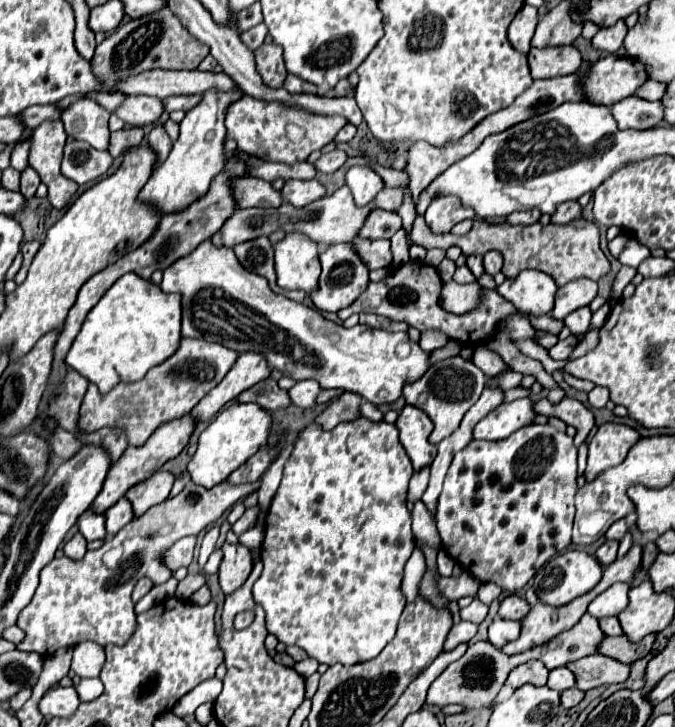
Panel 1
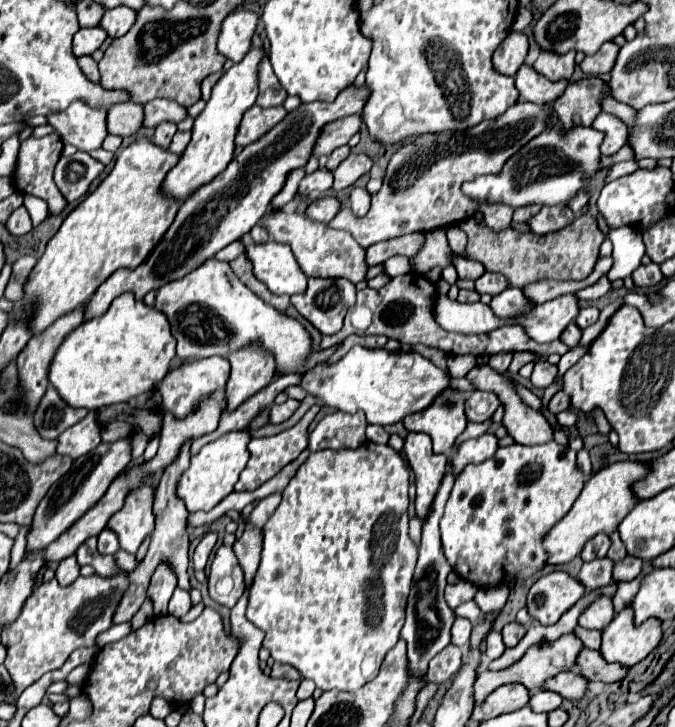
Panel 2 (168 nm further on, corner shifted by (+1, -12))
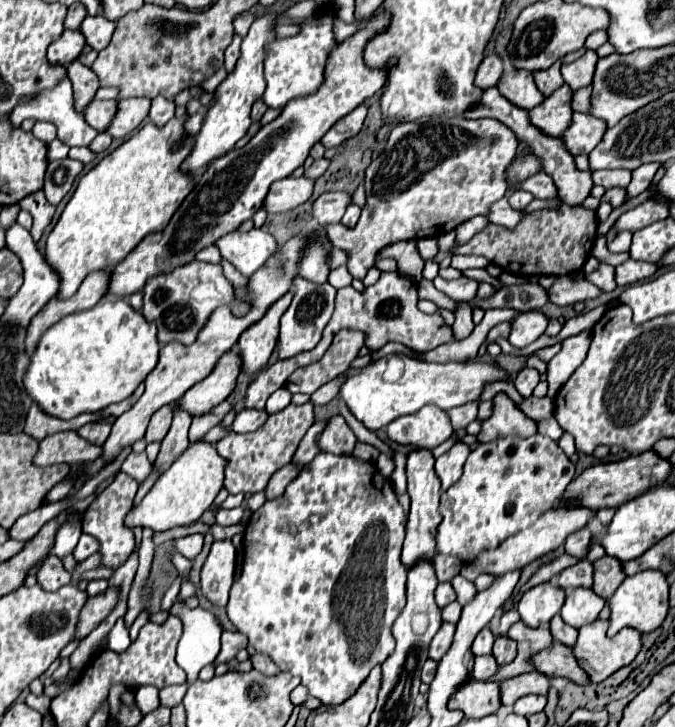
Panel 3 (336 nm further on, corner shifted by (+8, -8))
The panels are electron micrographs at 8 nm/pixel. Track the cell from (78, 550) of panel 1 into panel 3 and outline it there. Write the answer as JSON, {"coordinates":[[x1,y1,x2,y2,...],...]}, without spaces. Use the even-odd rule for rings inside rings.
{"coordinates":[[48,556,42,566,38,568,38,574,36,574,36,580,38,584,44,588,44,590,58,590,66,584,72,582,72,576,68,570,64,570,62,566,62,560,56,558,56,556]]}

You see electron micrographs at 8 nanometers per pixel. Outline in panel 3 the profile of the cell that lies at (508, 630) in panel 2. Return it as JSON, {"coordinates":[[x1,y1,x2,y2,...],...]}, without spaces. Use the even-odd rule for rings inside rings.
{"coordinates":[[508,636,496,638,494,648,492,648,492,656,496,658,498,666,510,664,516,658,516,644,514,644,514,640,510,640]]}

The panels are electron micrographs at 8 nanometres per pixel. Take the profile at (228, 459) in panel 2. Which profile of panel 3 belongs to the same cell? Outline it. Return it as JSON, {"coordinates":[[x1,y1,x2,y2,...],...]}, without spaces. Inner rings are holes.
{"coordinates":[[196,442,180,454,174,464,156,480,150,492,136,504,124,518,126,528,150,528,152,532,164,532,176,526,186,526,196,522,214,502,216,494,222,488,222,472,226,462,218,456,214,444]]}

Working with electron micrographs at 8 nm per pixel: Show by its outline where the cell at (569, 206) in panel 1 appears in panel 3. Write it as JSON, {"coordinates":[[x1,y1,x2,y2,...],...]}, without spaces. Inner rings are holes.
{"coordinates":[[506,198,494,202,490,206,490,212,486,214,490,224,498,224,498,226,506,226,506,228,514,228,522,220,522,216,524,216,522,212,516,212,516,210,510,208]]}

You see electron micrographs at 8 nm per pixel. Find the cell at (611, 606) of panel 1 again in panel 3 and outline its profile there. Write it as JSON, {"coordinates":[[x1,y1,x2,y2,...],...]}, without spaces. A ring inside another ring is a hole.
{"coordinates":[[574,588,566,592,566,600,560,610,560,616,566,624,580,628,584,624,594,622,600,610,604,608,604,604,606,600,596,596,590,588]]}

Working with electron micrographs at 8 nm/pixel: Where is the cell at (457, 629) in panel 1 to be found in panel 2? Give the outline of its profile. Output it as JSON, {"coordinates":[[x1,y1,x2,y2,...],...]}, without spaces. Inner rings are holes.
{"coordinates":[[447,644,431,662,429,662,429,670,427,670,427,676,429,680,441,684,445,682,447,678,451,678,457,668,461,668,463,664,463,652,459,646,455,644]]}

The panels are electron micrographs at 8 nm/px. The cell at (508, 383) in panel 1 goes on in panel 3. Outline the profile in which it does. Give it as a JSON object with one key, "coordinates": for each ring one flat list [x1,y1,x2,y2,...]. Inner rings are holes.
{"coordinates":[[464,404,464,406,452,408,448,412,448,416,452,420,452,428,454,430,464,430,474,420,474,412,476,410,478,410,478,404]]}

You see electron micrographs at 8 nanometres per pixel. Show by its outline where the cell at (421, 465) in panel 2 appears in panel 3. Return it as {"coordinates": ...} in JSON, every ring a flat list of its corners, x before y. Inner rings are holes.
{"coordinates":[[414,450,408,454,408,496,410,496,410,516,406,528,406,540,402,548,402,564,406,570,414,568,418,560,432,560,436,554,436,528,440,524,438,500,440,500,440,484,434,476,434,456,430,450]]}

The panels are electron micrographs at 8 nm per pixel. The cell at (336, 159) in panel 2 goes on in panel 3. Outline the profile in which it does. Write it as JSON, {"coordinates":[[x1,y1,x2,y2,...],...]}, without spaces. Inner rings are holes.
{"coordinates":[[320,158,320,160,314,160,314,164,304,172,304,176,306,178,310,178,310,180,316,180,318,176,322,176,324,172,326,172,326,168,328,168,328,164,330,164,330,160,326,160,326,158]]}

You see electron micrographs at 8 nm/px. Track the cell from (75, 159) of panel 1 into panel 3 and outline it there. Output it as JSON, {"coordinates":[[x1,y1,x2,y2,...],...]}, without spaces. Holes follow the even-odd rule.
{"coordinates":[[64,158,64,160,50,162,48,170,46,170,44,186,42,186,42,190,46,194,46,200,56,206,68,194,68,190,72,188,74,178,80,172,82,172,82,164,78,164,76,160]]}

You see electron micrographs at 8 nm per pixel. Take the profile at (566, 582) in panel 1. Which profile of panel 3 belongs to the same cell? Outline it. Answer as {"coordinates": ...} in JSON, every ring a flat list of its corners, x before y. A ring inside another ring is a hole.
{"coordinates":[[550,582,538,584,538,586,530,588,530,592,526,592,522,596,522,600,518,602,520,620,530,628,548,624,552,620,552,616,556,616,560,612,562,600,564,600,562,588,558,588]]}

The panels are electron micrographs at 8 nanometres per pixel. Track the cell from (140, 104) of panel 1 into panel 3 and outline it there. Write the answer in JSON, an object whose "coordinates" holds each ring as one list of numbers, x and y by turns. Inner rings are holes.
{"coordinates":[[92,100,84,110,84,120,86,124,90,124,96,132,104,132,106,126,110,124,110,120,114,118,114,108,116,102,114,100]]}

